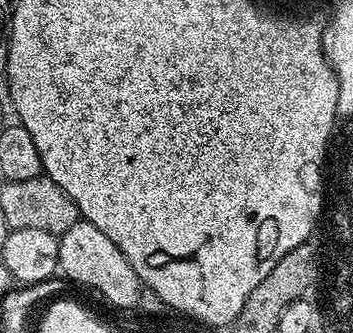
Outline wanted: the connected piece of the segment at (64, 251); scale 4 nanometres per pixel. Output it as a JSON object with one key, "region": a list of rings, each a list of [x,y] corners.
{"region":[[[79,220],[58,238],[58,269],[71,283],[79,282],[82,286],[91,286],[98,294],[103,294],[108,301],[120,309],[137,307],[138,295],[143,290],[143,283],[138,280],[138,273],[128,264],[124,252],[100,232],[91,222]]]}

